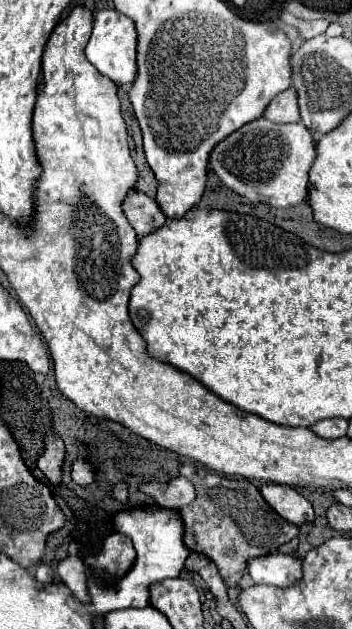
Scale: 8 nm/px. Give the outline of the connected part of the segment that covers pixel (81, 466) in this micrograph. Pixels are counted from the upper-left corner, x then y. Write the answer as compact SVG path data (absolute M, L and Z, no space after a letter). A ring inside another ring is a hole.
M78 457L78 461L72 465L72 479L80 485L86 485L92 481L92 469L82 457Z

